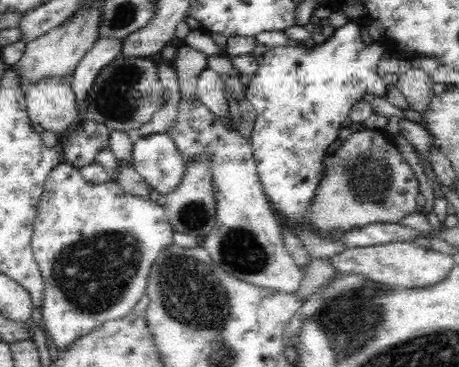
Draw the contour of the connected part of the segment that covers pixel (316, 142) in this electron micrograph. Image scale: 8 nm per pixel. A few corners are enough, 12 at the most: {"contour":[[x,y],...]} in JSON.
{"contour":[[347,22],[246,85],[263,191],[309,225],[325,150],[387,51]]}

